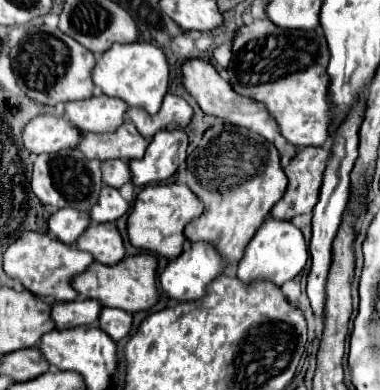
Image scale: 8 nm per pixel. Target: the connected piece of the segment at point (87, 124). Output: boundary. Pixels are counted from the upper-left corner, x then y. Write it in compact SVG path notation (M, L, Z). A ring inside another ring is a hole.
M97 95L85 101L69 101L65 105L67 119L81 133L115 131L125 119L127 103L107 95Z

